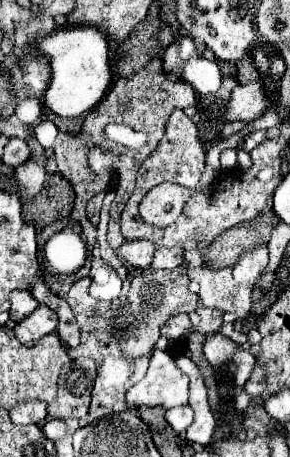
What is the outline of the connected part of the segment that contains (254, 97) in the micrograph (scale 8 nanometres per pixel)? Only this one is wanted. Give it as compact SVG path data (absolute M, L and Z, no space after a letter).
M253 81L247 85L237 85L233 89L227 113L225 113L225 121L245 121L251 123L255 119L259 119L269 107L265 89L261 81Z

